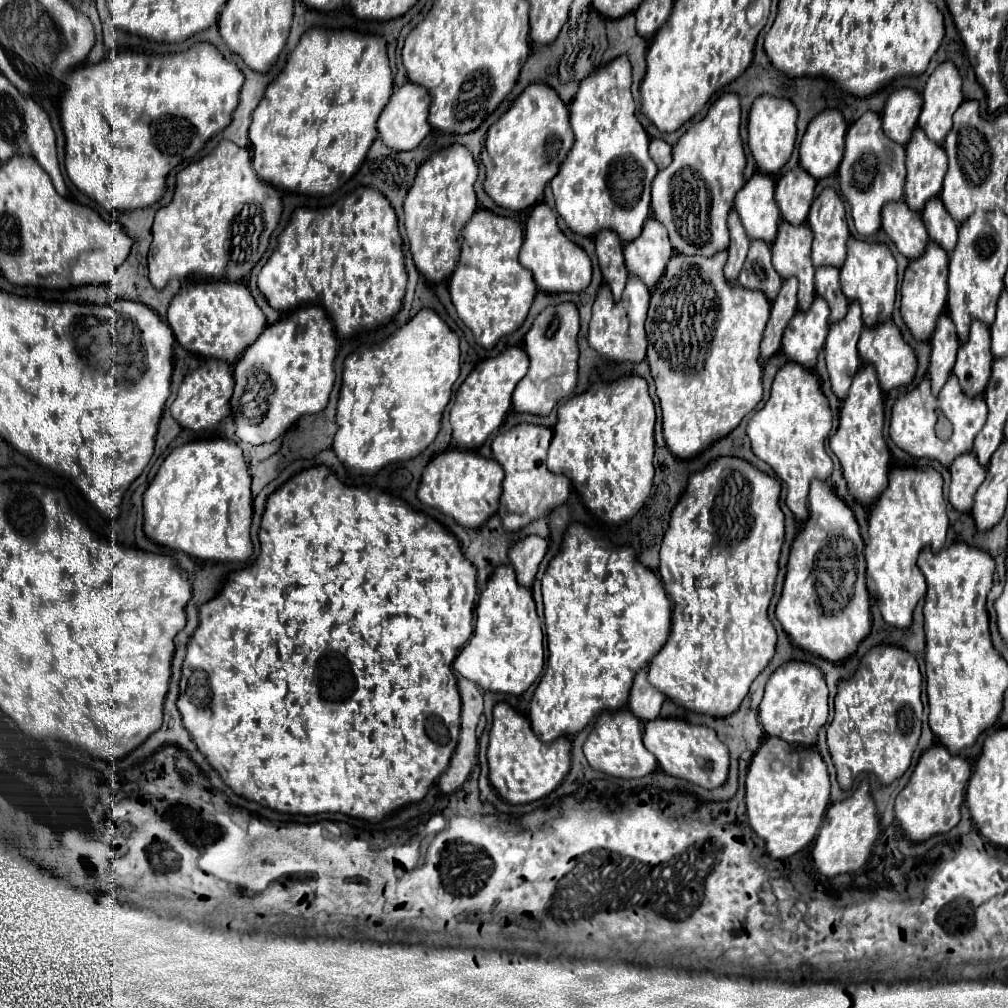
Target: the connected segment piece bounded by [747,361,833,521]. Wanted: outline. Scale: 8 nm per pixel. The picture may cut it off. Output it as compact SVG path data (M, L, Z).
M793 361L785 363L771 387L771 397L761 411L757 411L747 425L747 435L751 439L753 453L763 459L787 485L787 507L793 511L797 521L809 517L807 493L809 481L827 481L833 471L833 461L825 451L825 439L831 431L831 411L827 397L821 393L817 375L803 365Z

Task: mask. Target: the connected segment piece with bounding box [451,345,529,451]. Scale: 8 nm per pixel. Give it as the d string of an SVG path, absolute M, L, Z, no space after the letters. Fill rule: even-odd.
M509 345L497 357L481 361L469 373L469 377L459 387L453 409L451 409L451 427L453 427L455 447L469 449L469 451L479 449L487 441L487 437L501 427L503 417L511 407L513 389L527 375L527 369L529 369L529 357L525 349L519 345Z

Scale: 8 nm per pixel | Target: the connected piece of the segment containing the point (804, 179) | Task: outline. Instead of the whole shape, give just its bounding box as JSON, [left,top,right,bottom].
[775,167,815,225]

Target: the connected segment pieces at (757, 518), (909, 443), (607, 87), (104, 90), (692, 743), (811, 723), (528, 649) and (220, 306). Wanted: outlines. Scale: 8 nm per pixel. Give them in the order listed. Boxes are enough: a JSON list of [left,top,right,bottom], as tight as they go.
[[649,457,785,717],[889,375,987,467],[551,55,657,243],[61,43,245,211],[643,717,729,789],[759,659,827,745],[453,565,543,695],[167,279,265,363]]

